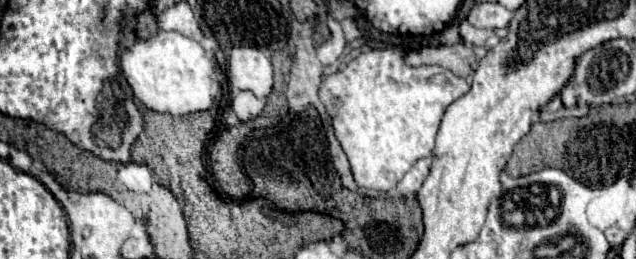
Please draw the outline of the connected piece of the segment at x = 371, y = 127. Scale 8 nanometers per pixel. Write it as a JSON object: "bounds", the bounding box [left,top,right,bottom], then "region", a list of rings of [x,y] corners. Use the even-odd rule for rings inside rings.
{"bounds":[320,49,468,193],"region":[[[384,49],[360,53],[342,71],[324,79],[320,99],[332,117],[336,139],[352,165],[356,183],[386,193],[418,159],[432,155],[446,107],[468,89],[462,77],[444,67],[408,67],[402,51]]]}

